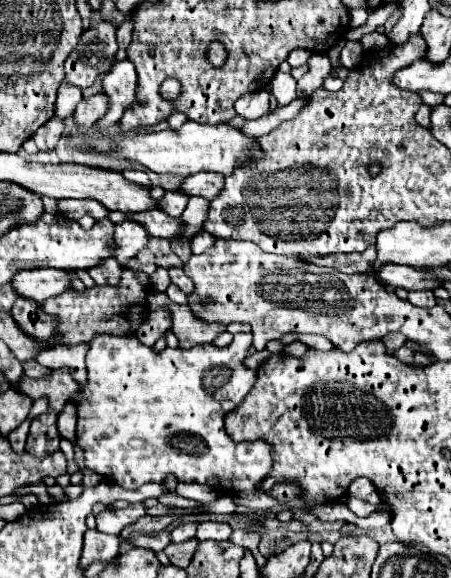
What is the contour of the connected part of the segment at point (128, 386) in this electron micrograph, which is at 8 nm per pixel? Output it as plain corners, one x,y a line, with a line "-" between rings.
235,333
227,347
215,347
213,343
197,345
189,351
165,347
159,355
155,355
153,349
141,345
135,335
99,335
91,341
87,353
89,381
85,387
77,385
67,369
57,369
45,379
23,377
19,381
19,389
33,399
47,395
49,407
55,411
61,411
67,401
75,401
77,443
85,451
87,469
123,485
125,489
139,489
151,481
163,483
163,479
171,473
179,481
201,483
217,493
231,495
233,491
257,491
257,483
261,483
273,467
273,447
261,439
235,443
229,433
225,433
225,415
243,401
257,381
255,371
245,367
249,347
251,333

